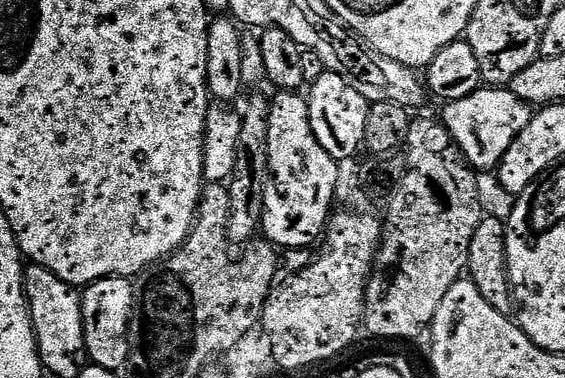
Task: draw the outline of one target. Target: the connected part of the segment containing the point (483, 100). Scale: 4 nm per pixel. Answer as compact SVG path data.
M479 87L466 98L451 101L444 108L441 122L465 159L481 172L497 168L513 141L526 129L529 120L527 104L508 89L500 87Z

